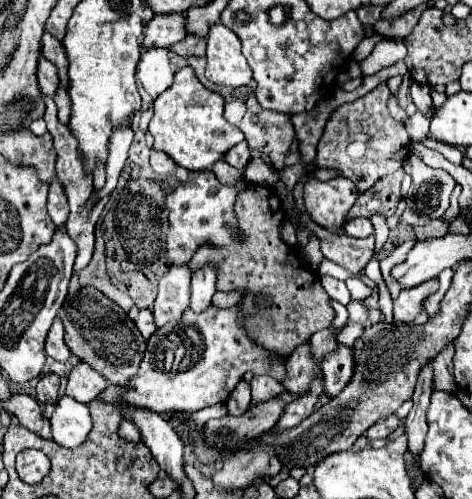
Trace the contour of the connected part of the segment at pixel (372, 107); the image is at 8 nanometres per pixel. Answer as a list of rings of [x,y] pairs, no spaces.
[[[383,82],[363,98],[339,106],[327,120],[327,126],[317,146],[315,164],[321,168],[337,168],[345,178],[353,180],[359,192],[371,188],[375,180],[399,170],[401,162],[409,154],[411,142],[405,126],[395,122],[387,110],[389,96],[391,90],[387,82]]]

